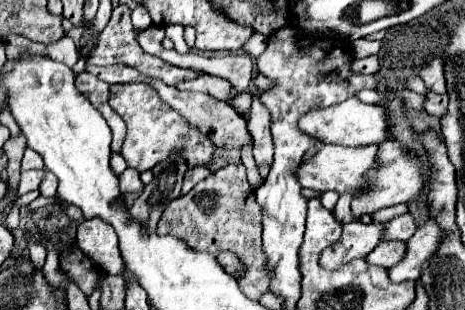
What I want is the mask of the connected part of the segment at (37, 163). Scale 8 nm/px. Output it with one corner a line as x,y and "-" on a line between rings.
27,149
21,161
21,171
27,171
27,169
43,169
43,159
33,149

